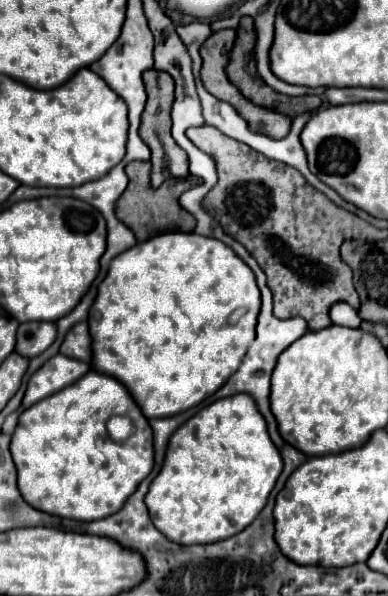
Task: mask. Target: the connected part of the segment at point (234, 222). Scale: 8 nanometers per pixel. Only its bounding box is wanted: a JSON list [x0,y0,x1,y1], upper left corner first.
[186,125,368,331]

